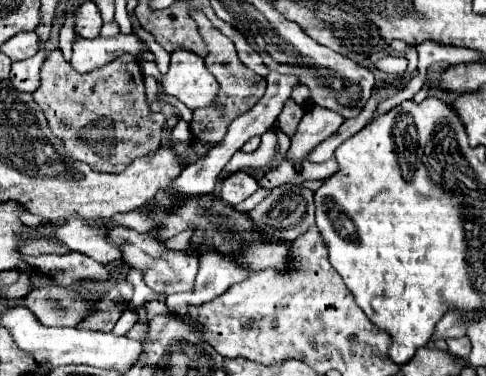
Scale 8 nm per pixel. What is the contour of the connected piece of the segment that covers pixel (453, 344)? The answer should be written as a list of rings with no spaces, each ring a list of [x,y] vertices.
[[[468,336],[450,338],[450,340],[448,340],[448,350],[454,350],[454,354],[466,358],[466,356],[470,354],[470,340],[468,340]]]

